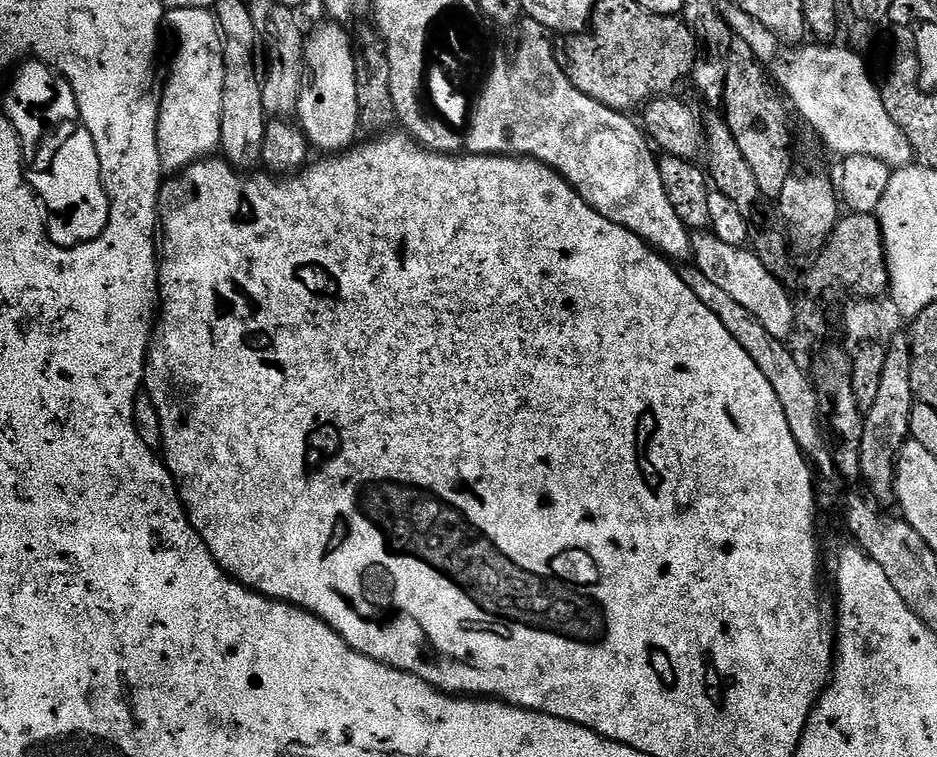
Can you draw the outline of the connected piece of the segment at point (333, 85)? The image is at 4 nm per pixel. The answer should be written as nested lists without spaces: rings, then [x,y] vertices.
[[[327,23],[307,33],[303,41],[302,64],[306,69],[306,82],[300,85],[295,115],[298,117],[298,127],[304,131],[313,149],[321,148],[321,153],[335,154],[353,147],[357,139],[358,101],[352,37],[340,29],[343,27],[339,23]]]

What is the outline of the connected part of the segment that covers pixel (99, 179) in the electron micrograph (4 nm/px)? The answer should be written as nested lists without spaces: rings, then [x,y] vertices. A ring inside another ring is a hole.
[[[79,119],[77,122],[66,122],[64,130],[48,132],[48,124],[40,124],[46,130],[46,150],[25,150],[30,154],[27,163],[30,167],[26,175],[28,184],[35,192],[37,200],[49,199],[48,192],[92,192],[101,189],[105,183],[105,169],[102,154],[98,146],[94,146],[94,138],[90,130]]]

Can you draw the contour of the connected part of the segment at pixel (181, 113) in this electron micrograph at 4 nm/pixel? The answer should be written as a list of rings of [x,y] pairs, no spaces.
[[[207,8],[190,10],[171,9],[166,16],[166,24],[176,35],[176,57],[166,80],[159,81],[160,104],[158,118],[158,158],[160,169],[166,174],[175,174],[187,168],[196,160],[209,157],[221,145],[221,110],[223,82],[223,54],[221,52],[220,27],[217,18]]]

